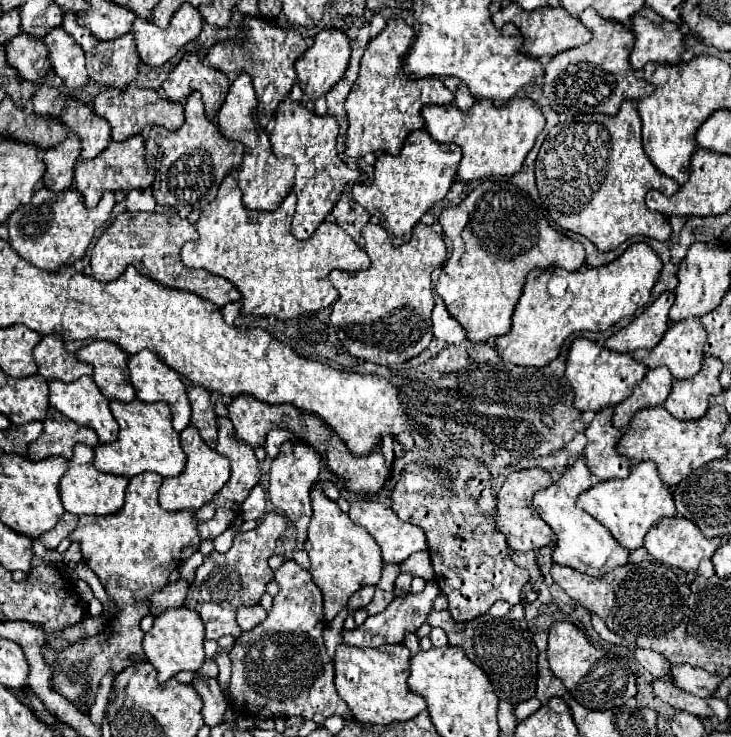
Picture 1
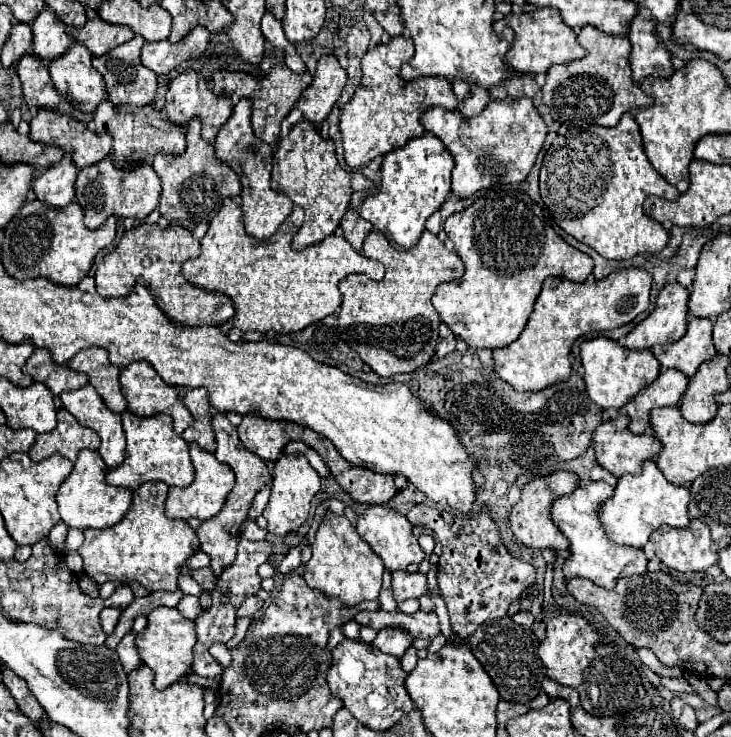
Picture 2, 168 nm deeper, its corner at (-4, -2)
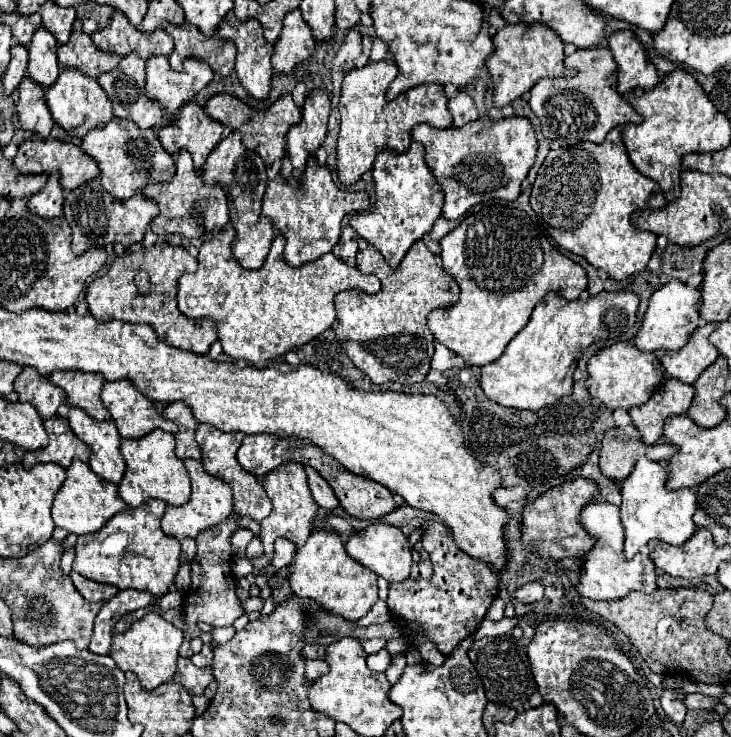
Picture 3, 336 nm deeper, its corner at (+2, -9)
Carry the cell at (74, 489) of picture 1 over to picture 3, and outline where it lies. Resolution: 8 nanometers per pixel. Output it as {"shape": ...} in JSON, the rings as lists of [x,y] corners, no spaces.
{"shape":[[[73,460],[73,464],[67,468],[67,480],[63,482],[53,502],[53,522],[57,528],[65,528],[79,536],[97,532],[107,524],[109,518],[113,518],[123,508],[127,508],[127,504],[119,498],[115,484],[93,474],[89,466],[83,464],[81,460]]]}

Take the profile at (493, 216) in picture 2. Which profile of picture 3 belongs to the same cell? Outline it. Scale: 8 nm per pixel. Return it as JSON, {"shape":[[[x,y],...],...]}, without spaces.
{"shape":[[[499,204],[485,206],[479,212],[469,214],[455,230],[451,230],[441,240],[441,260],[443,270],[449,276],[453,276],[453,280],[459,284],[461,298],[455,306],[447,310],[431,312],[427,324],[435,340],[447,346],[457,356],[461,356],[467,366],[485,366],[489,362],[495,362],[503,354],[507,344],[517,336],[517,332],[521,332],[527,326],[535,304],[547,292],[557,292],[567,300],[577,300],[581,292],[587,288],[585,270],[571,258],[555,250],[549,238],[545,238],[537,230],[535,222],[525,212],[517,208],[505,208]]]}

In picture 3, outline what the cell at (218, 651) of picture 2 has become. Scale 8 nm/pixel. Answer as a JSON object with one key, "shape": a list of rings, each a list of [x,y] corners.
{"shape":[[[179,658],[173,680],[183,684],[187,688],[187,692],[191,696],[195,696],[195,694],[203,694],[205,686],[213,680],[213,672],[211,672],[211,668],[193,666],[191,660],[187,660],[187,658]]]}

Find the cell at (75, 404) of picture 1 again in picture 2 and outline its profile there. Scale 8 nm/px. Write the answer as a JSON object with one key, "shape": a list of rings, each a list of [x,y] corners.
{"shape":[[[83,385],[75,391],[65,391],[59,395],[63,407],[85,427],[91,427],[101,437],[99,455],[107,467],[119,465],[125,457],[125,433],[121,427],[121,415],[111,413],[93,391],[93,385]]]}

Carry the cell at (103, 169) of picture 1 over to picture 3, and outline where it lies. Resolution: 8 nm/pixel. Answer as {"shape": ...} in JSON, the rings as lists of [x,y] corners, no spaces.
{"shape":[[[91,180],[71,192],[67,192],[65,202],[63,202],[63,210],[65,210],[65,220],[73,230],[73,238],[71,238],[71,250],[75,252],[75,256],[85,254],[91,248],[107,248],[107,246],[115,246],[115,244],[123,244],[125,248],[137,244],[143,240],[145,232],[149,230],[149,224],[155,216],[159,216],[159,208],[155,202],[145,200],[145,196],[133,196],[131,200],[119,202],[115,200],[111,194],[105,192],[105,188],[101,186],[101,180]]]}

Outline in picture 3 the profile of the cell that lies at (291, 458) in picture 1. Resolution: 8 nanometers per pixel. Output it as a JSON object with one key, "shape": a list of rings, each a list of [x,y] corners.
{"shape":[[[285,464],[285,466],[279,466],[275,468],[275,472],[269,472],[265,478],[263,478],[263,488],[273,504],[273,510],[267,518],[263,518],[259,522],[261,530],[259,530],[259,540],[263,542],[263,556],[251,560],[253,568],[257,574],[267,574],[263,572],[267,566],[271,566],[271,560],[273,560],[273,542],[277,538],[287,538],[289,542],[293,542],[295,546],[303,546],[309,538],[309,534],[313,532],[313,520],[317,516],[317,510],[319,506],[315,504],[311,492],[309,492],[309,486],[307,486],[307,474],[305,474],[305,468],[299,466],[299,464]]]}

